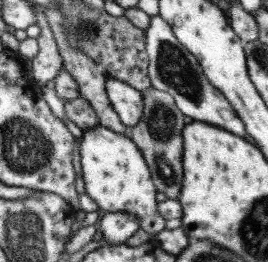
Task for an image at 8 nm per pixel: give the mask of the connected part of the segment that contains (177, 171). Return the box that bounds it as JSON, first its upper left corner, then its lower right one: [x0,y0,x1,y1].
[130,87,185,200]

